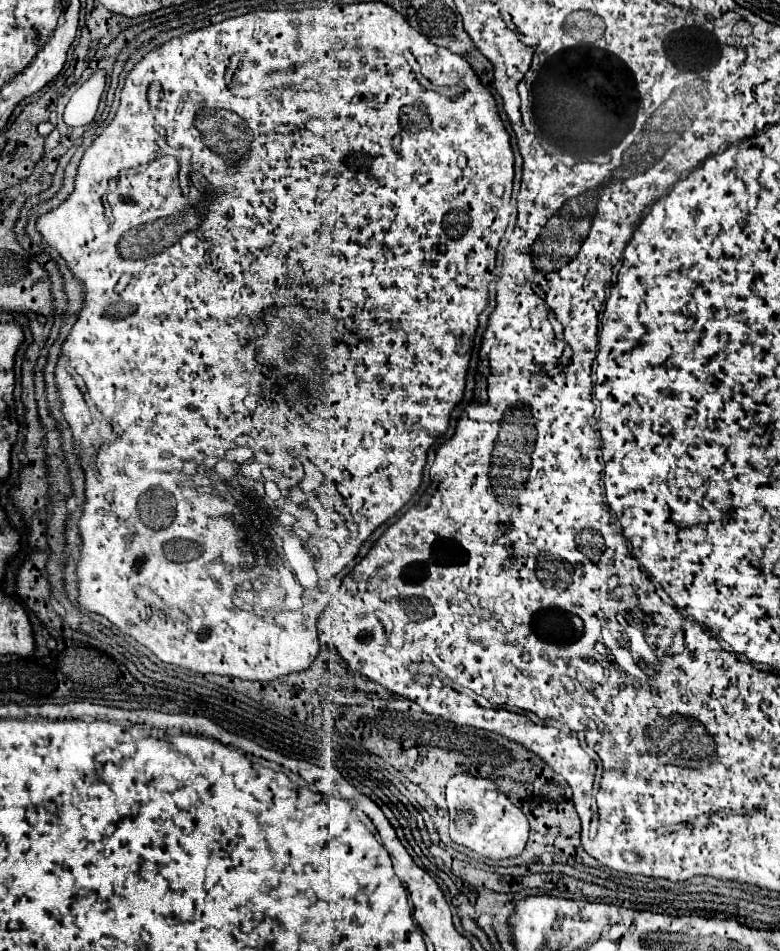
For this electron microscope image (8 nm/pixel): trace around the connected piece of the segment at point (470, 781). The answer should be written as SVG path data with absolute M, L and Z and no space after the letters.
M455 774L447 782L447 804L451 816L449 836L453 842L463 844L477 854L493 860L513 858L523 852L529 834L527 816L497 788L493 780Z

